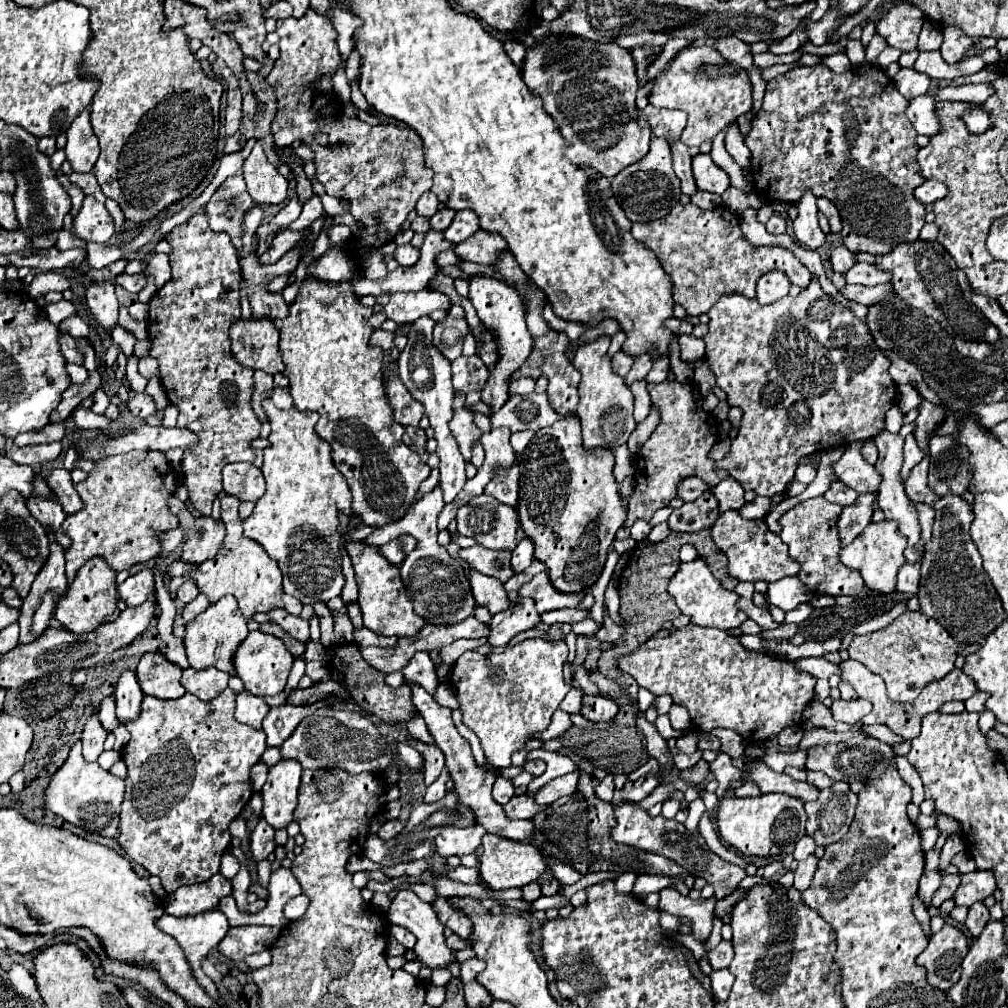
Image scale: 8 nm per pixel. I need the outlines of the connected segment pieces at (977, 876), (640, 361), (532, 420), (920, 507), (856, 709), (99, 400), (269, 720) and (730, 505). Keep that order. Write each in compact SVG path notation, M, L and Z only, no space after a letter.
M973 871L961 875L961 885L955 893L955 905L971 907L977 901L983 901L985 897L993 895L995 891L995 879L991 871Z
M639 355L637 359L635 359L635 363L633 363L633 367L631 367L631 371L625 375L625 385L627 387L631 387L631 383L633 381L641 381L641 379L645 379L645 375L647 375L647 371L651 369L651 365L653 365L653 359L649 357L649 355Z
M529 393L529 395L515 395L491 417L493 427L509 427L515 431L539 431L543 427L553 425L559 415L549 407L547 393Z
M917 503L915 505L917 507L917 511L919 511L919 523L921 523L921 547L929 541L929 537L931 537L931 527L933 527L933 509L931 507L927 507L927 505L923 505L923 503Z
M837 699L833 701L833 717L837 721L845 721L845 723L859 723L869 711L871 711L871 703L869 701L863 701L863 699L855 699L855 701L843 701L843 699Z
M99 389L97 395L93 393L93 399L95 399L95 405L93 405L91 409L93 409L95 413L99 413L99 415L105 415L105 411L107 411L107 407L109 407L109 397L105 395L105 391Z
M321 703L305 705L305 707L297 707L297 705L273 707L263 719L263 731L267 733L267 747L281 747L283 741L289 739L289 735L293 735L293 731L297 729L297 723L301 723L303 717L307 717L319 707Z
M727 477L717 487L713 487L713 495L719 501L719 511L721 513L727 511L727 509L739 511L745 505L745 497L743 497L745 491L733 477Z

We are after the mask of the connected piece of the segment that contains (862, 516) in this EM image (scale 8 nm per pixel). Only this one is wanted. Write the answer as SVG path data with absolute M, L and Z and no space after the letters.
M865 493L865 495L859 495L859 499L853 507L843 509L843 513L837 521L841 547L849 545L871 523L871 515L873 515L871 505L873 505L873 501L875 501L875 493Z

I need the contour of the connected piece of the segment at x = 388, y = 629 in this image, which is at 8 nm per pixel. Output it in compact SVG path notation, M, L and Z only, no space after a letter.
M347 543L345 545L353 569L355 569L355 579L359 585L359 607L363 613L363 625L377 635L383 637L413 637L417 635L425 619L421 619L413 611L413 603L409 603L409 597L405 595L405 585L401 583L399 569L379 553L379 547L369 547L365 543Z

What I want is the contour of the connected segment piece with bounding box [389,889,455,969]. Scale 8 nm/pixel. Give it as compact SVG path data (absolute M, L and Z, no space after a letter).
M409 889L397 891L397 895L391 903L391 909L389 909L389 921L393 925L401 925L401 927L409 929L417 937L417 945L413 947L413 951L417 953L417 959L421 963L425 963L429 969L447 969L455 961L451 949L445 945L445 937L443 937L445 925L437 919L437 913L433 911L433 907L429 903L421 901L413 891L409 891Z

